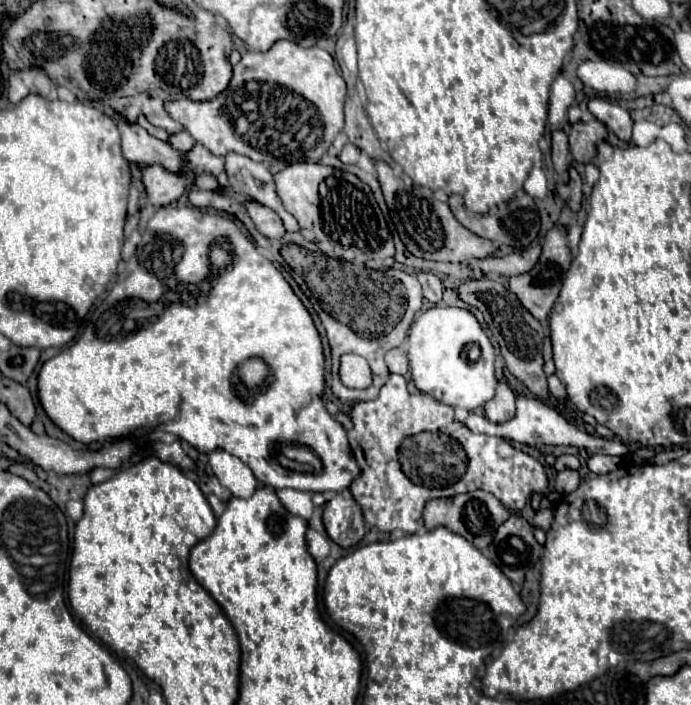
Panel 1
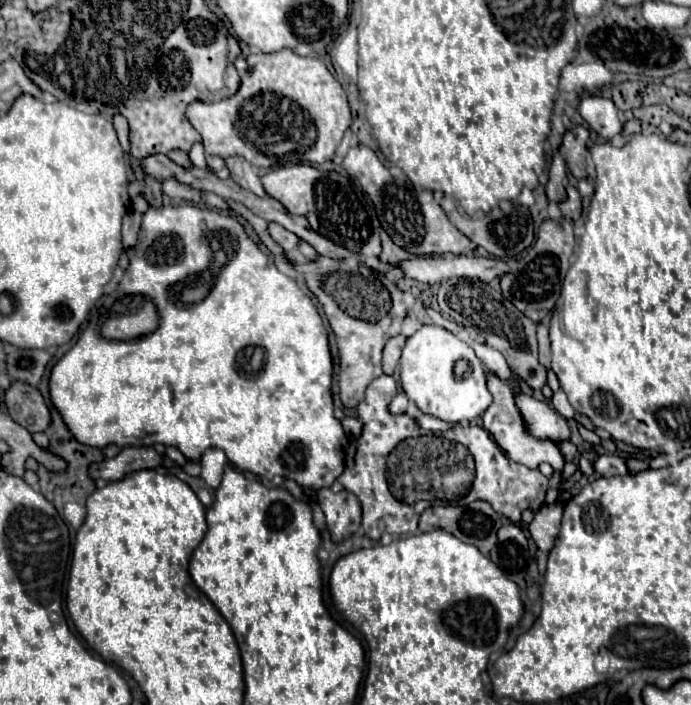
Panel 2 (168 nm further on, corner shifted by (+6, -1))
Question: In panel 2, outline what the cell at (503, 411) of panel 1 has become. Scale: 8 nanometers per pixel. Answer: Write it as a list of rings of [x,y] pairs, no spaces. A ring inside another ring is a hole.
[[[490,374],[488,376],[488,390],[492,392],[494,396],[494,402],[490,404],[490,408],[484,412],[484,428],[492,434],[492,438],[496,440],[496,444],[506,452],[506,456],[512,460],[512,462],[518,462],[518,464],[524,464],[528,468],[538,468],[538,464],[542,462],[548,462],[554,470],[562,470],[564,468],[564,456],[558,448],[556,442],[552,440],[540,440],[536,436],[532,436],[528,430],[526,430],[526,424],[520,416],[520,410],[516,408],[516,400],[514,400],[514,388],[508,386],[504,380],[500,380],[498,376]]]

